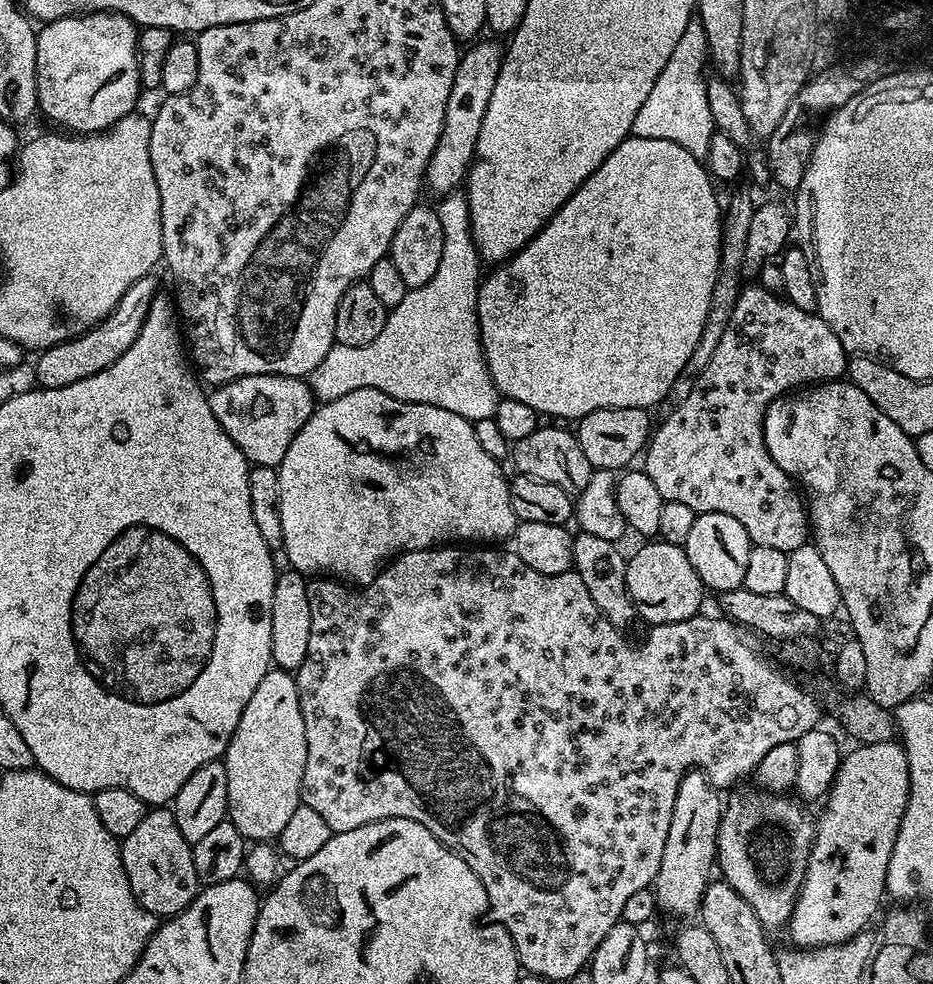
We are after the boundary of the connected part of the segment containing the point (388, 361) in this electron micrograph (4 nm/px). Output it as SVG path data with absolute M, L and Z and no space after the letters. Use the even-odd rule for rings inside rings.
M457 190L439 203L435 210L444 237L442 259L434 278L408 290L406 298L389 311L382 334L374 342L366 342L366 346L332 345L326 358L307 377L317 401L342 398L350 390L373 388L395 400L438 406L471 421L495 417L502 397L490 378L478 330L476 295L482 279L482 261L472 237L468 198Z

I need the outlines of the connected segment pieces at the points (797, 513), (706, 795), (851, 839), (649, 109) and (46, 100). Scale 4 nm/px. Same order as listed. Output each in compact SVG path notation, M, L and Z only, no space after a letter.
M741 287L740 296L737 298L737 302L735 302L732 313L729 316L726 330L723 331L722 338L719 339L718 346L715 347L710 362L700 372L700 376L692 381L688 390L683 393L682 398L684 398L684 401L661 422L660 429L657 432L655 429L651 433L646 445L646 451L642 456L642 461L644 460L644 464L642 464L643 472L650 478L650 482L654 482L654 486L658 486L658 494L662 494L662 498L665 501L682 502L686 506L693 508L697 514L701 512L730 514L730 518L735 518L742 525L742 530L746 530L746 534L752 539L752 543L755 546L770 546L774 550L782 550L786 553L798 550L798 546L809 543L810 540L810 521L806 511L806 504L792 477L785 474L782 466L778 466L778 462L774 462L774 458L770 458L770 450L766 450L764 415L770 406L770 402L779 400L781 396L791 393L801 386L808 386L813 382L827 382L837 379L838 374L847 373L849 359L849 353L844 351L842 342L838 342L838 334L834 334L834 330L830 330L830 326L826 326L824 319L816 312L798 310L798 306L794 306L790 301L784 299L783 295L776 293L775 296L768 288Z
M693 770L686 773L678 786L678 798L674 798L674 814L670 814L670 834L666 834L662 866L654 881L656 906L661 913L692 917L699 913L702 894L714 876L721 811L721 793L713 788L703 772Z
M895 739L888 741L874 742L873 744L855 745L856 749L852 753L845 755L840 761L840 768L836 772L836 780L828 789L826 799L823 801L824 813L818 816L815 821L816 835L812 837L812 849L810 858L806 866L804 881L800 887L800 893L796 899L796 905L792 911L786 925L786 932L792 935L792 940L797 949L807 950L809 948L825 948L831 944L841 944L846 942L851 936L856 936L859 932L865 931L869 927L868 923L872 920L872 915L880 908L880 899L885 899L888 883L886 882L886 870L890 862L890 854L894 850L894 838L898 838L898 826L902 826L902 814L906 814L906 802L910 794L910 770L908 769L908 759L903 747Z
M694 18L686 26L686 31L683 32L682 38L678 38L678 43L674 45L674 50L670 54L670 59L667 60L666 66L662 66L662 74L658 74L658 82L654 82L654 90L650 90L650 98L646 98L646 102L642 102L642 110L638 110L638 118L634 118L634 126L632 127L633 136L641 136L642 138L662 138L666 142L678 142L678 146L682 146L682 150L690 150L690 154L703 158L706 154L706 150L709 149L710 138L713 133L710 129L709 121L706 119L705 105L706 73L704 74L704 64L706 68L706 61L708 59L708 43L704 37L704 31L702 30L699 19Z
M88 12L85 16L67 16L49 20L36 34L36 103L39 115L61 124L61 129L72 134L101 134L109 131L113 124L137 111L136 103L140 100L142 85L140 83L140 49L138 47L138 28L130 18L117 12Z

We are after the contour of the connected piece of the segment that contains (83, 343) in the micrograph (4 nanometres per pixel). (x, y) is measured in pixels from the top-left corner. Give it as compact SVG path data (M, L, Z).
M149 274L138 278L138 282L134 282L130 290L126 290L126 294L122 294L118 306L114 306L111 314L96 327L73 335L61 344L43 349L37 355L40 357L34 360L37 385L58 390L58 386L71 386L73 382L82 382L82 378L90 378L90 374L106 370L106 366L114 366L114 362L118 362L118 358L122 358L122 354L126 354L126 350L134 346L134 338L138 338L150 314L150 306L161 291L160 284L154 277L155 275Z

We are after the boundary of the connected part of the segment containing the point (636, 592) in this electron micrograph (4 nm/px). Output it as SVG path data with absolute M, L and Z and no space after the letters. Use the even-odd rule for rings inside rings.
M659 538L644 542L633 556L627 557L626 586L636 607L636 615L649 625L682 622L701 611L706 589L698 578L698 570L690 566L690 558L679 544L667 544Z

